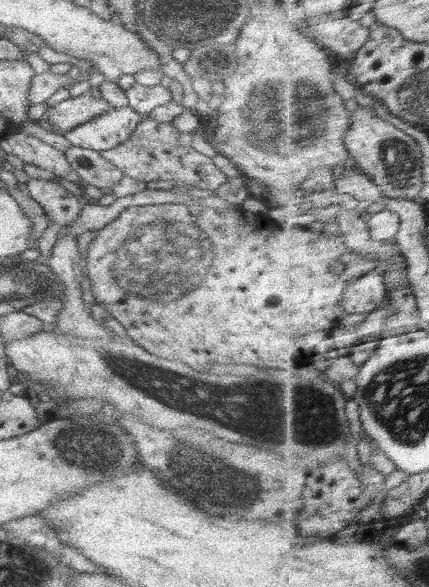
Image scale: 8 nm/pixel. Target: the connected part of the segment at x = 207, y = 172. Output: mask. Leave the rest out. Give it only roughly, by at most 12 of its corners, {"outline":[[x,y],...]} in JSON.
{"outline":[[146,116],[100,155],[144,183],[214,192],[228,181],[183,146],[172,123]]}

